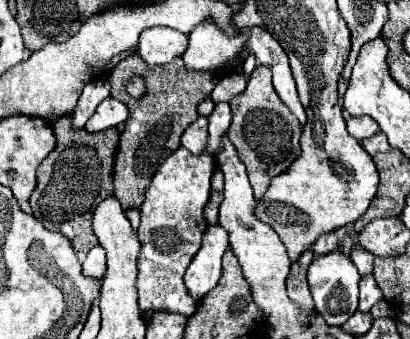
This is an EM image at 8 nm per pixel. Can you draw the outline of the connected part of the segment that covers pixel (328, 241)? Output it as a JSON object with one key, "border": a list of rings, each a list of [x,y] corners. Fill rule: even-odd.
{"border":[[[328,232],[328,234],[320,236],[320,238],[314,242],[314,246],[312,246],[314,256],[324,256],[324,254],[336,250],[336,248],[338,248],[338,238],[336,238],[334,232]]]}

